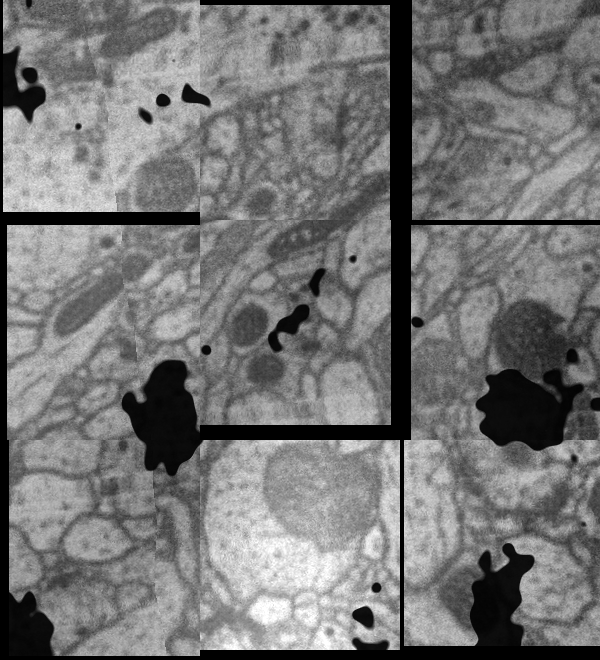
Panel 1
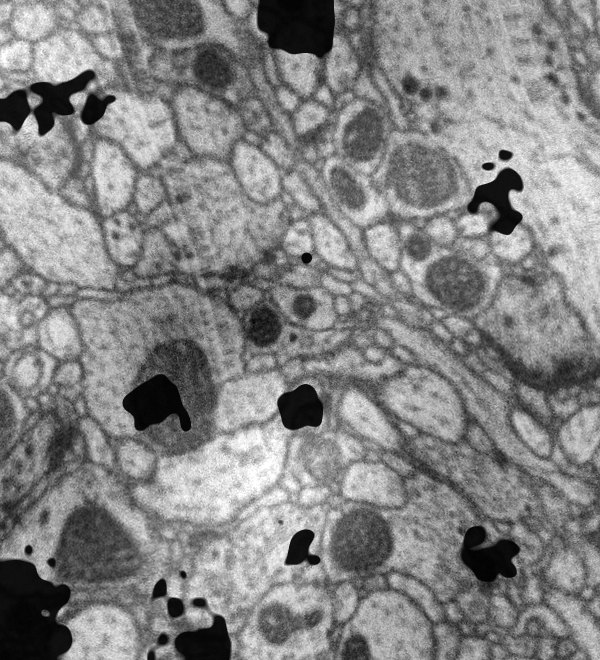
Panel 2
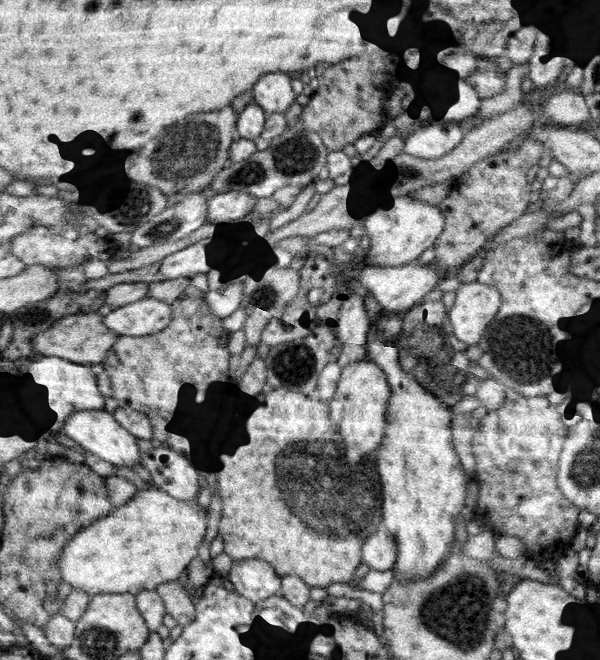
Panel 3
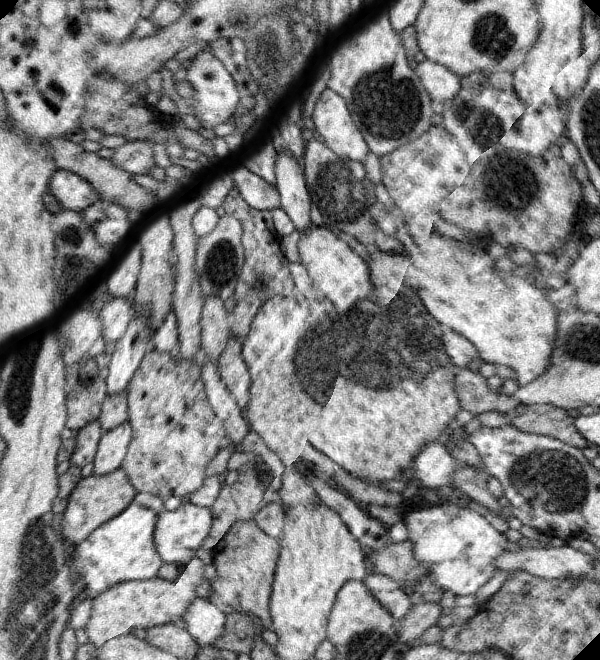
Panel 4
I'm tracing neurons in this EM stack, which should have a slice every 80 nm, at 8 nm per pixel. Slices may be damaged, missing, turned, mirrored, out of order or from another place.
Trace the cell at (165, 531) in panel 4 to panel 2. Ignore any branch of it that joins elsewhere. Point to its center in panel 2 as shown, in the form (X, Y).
(112, 174)

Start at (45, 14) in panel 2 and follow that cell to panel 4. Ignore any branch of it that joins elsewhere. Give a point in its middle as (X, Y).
(174, 638)

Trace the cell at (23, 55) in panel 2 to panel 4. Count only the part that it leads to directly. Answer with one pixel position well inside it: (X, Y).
(205, 620)

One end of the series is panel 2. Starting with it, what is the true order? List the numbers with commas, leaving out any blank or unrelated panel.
2, 3, 1, 4

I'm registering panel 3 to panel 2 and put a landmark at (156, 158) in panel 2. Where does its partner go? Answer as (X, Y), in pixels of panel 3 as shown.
(100, 392)

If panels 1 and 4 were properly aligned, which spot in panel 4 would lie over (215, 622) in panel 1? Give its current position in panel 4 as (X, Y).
(395, 513)

